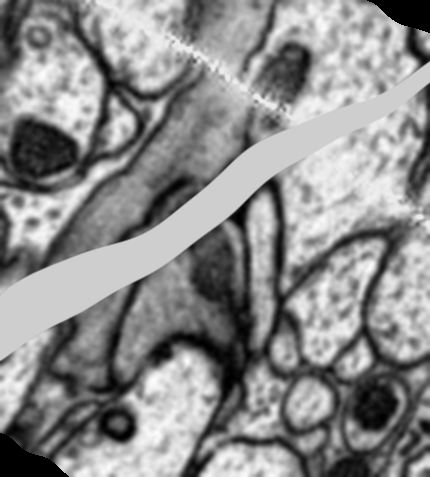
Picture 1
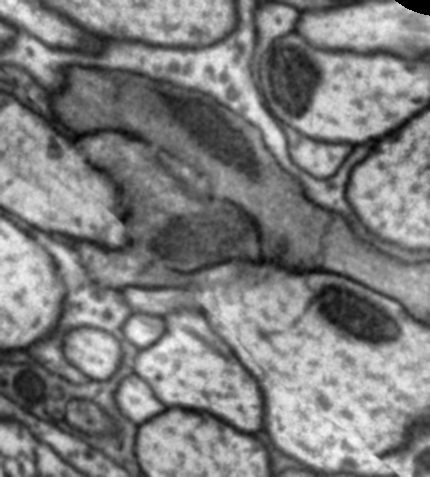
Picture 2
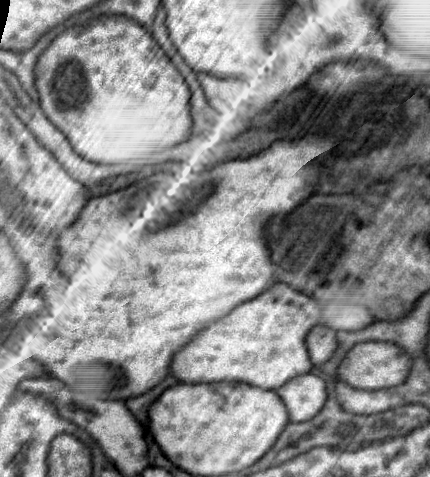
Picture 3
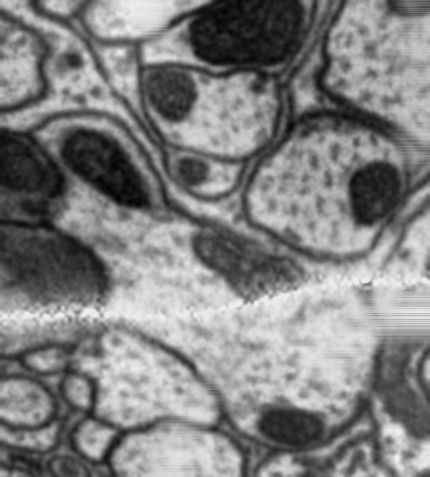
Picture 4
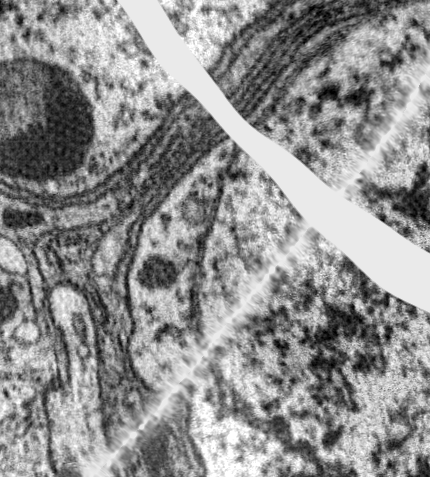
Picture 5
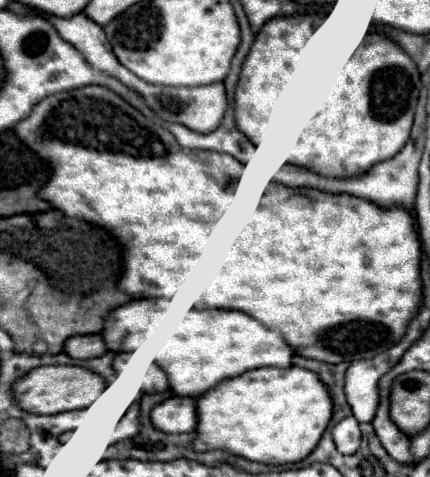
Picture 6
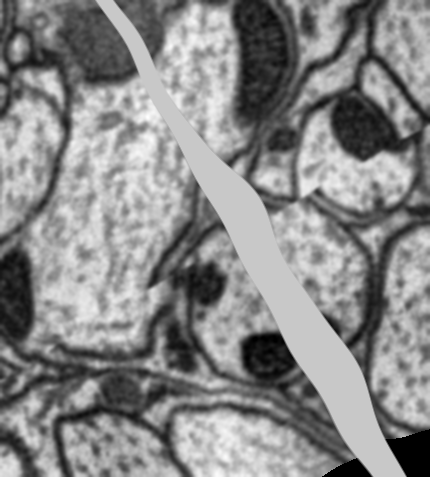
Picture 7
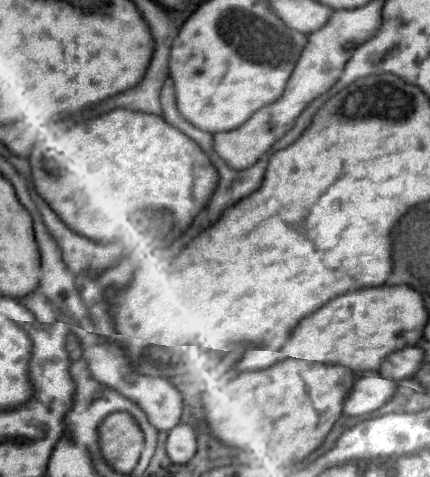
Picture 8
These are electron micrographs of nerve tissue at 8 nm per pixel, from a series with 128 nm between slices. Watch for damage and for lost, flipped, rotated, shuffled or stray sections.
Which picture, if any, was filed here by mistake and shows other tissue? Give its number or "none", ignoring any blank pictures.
5

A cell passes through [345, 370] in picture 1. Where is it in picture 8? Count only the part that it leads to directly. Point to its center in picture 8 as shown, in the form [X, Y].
[369, 393]

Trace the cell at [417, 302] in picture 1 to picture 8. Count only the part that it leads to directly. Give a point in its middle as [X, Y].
[270, 419]

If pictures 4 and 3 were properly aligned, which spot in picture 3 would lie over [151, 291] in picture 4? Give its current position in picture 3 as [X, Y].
[253, 246]

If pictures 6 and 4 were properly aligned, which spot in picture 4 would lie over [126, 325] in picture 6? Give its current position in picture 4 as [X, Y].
[69, 354]

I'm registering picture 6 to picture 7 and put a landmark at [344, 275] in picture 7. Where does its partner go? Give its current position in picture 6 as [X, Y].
[293, 53]

